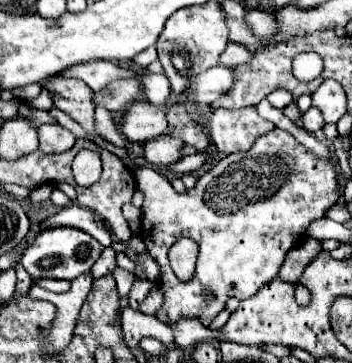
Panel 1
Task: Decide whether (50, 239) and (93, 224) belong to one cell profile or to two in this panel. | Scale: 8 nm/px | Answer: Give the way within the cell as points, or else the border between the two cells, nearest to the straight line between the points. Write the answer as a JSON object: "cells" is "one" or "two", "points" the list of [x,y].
{"cells":"two","points":[[41,230],[49,230],[60,226],[73,226],[83,230],[105,247]]}

